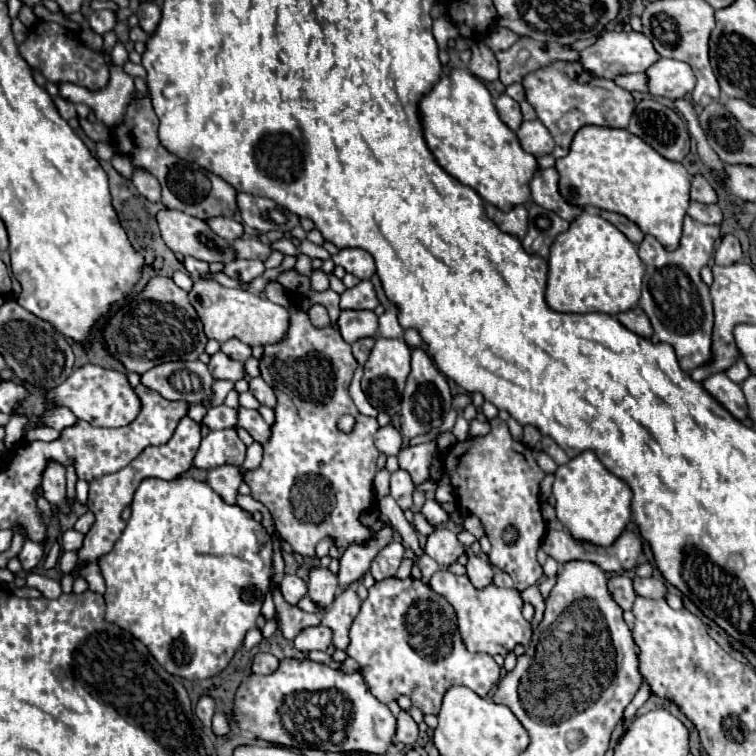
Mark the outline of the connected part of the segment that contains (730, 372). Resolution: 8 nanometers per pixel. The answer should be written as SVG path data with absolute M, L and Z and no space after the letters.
M736 360L736 364L732 364L732 366L726 370L726 376L728 376L732 382L740 384L744 378L750 376L750 370L748 370L748 366L746 366L742 360Z

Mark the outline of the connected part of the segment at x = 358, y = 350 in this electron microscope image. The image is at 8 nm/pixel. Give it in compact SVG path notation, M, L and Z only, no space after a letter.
M362 338L362 340L356 340L356 342L352 344L354 358L358 360L358 364L360 364L360 366L366 362L366 358L368 358L368 354L370 354L370 350L372 350L374 342L376 342L374 338Z

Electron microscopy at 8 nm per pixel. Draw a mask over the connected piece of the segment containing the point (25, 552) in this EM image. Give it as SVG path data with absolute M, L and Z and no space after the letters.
M26 540L26 542L24 542L24 548L22 548L22 552L18 554L18 560L22 562L22 568L24 568L26 572L30 572L32 568L36 568L36 564L40 563L42 556L44 556L42 544L36 544L36 542L30 542L30 540Z

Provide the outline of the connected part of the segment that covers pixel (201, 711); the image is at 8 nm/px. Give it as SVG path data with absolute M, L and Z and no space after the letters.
M202 696L202 698L198 700L198 706L196 706L196 716L198 716L198 720L200 720L206 728L210 728L210 726L212 726L214 700L212 700L210 696Z

